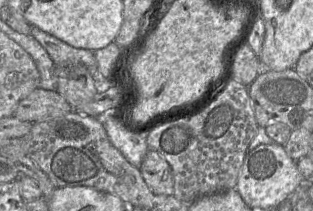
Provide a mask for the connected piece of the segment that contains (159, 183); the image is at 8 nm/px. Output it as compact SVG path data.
M149 149L139 169L154 194L173 195L174 181L171 167L158 152Z

